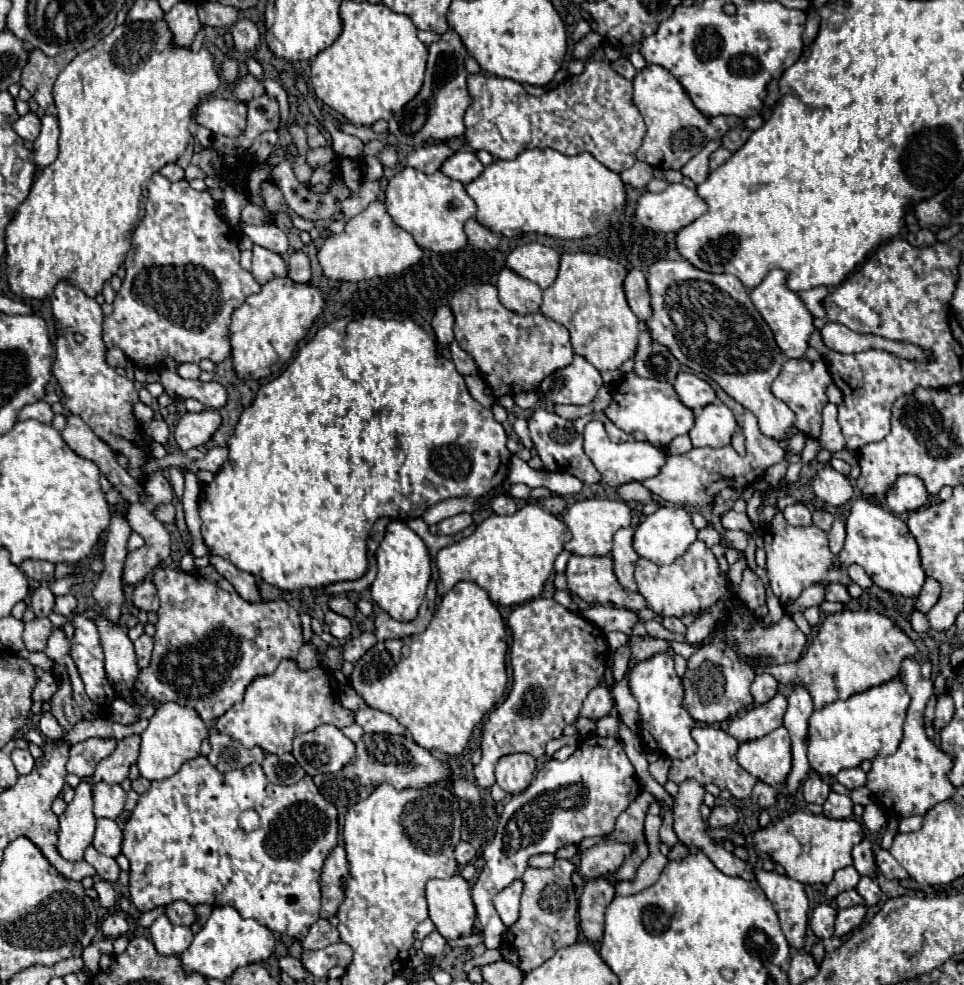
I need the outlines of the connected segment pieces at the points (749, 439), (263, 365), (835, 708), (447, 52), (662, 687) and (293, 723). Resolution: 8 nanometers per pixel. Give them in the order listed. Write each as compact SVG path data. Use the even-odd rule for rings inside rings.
M746 411L744 413L744 437L746 437L746 455L738 457L731 445L720 447L720 449L692 449L684 455L670 455L666 459L666 465L660 469L660 473L652 479L646 479L642 485L650 489L654 495L662 497L668 503L676 505L690 505L690 507L704 507L710 505L714 495L724 487L740 487L740 485L752 485L754 481L764 477L764 471L780 463L784 459L784 449L776 439L768 439L760 427L756 417Z
M276 277L262 285L260 295L250 295L242 307L232 313L230 323L230 343L232 343L232 367L240 379L264 379L270 377L290 361L296 345L314 319L320 315L324 299L320 291L312 285L294 283L290 277Z
M892 679L884 685L872 687L864 693L856 693L846 701L834 701L830 705L824 705L822 709L814 709L810 721L808 721L808 761L810 769L816 771L822 777L834 777L842 769L858 767L864 759L874 759L878 755L892 755L902 739L902 725L906 717L910 697L904 689L904 683L900 679Z
M448 29L438 43L432 43L428 47L428 53L430 53L428 67L420 93L410 103L406 103L398 113L394 113L394 117L388 121L388 133L394 137L394 141L406 147L424 145L428 139L448 141L452 137L462 137L466 131L462 117L466 107L472 103L466 89L468 71L464 67L468 51L462 45L456 31Z
M660 653L640 661L630 675L630 689L640 705L640 737L644 751L658 751L672 759L690 757L696 751L696 743L690 737L694 719L682 707L682 679L674 671L672 657Z
M284 659L278 669L268 677L256 677L246 693L244 701L230 707L216 723L220 733L238 739L244 747L262 747L266 753L290 753L294 737L316 729L318 725L332 723L338 729L350 725L354 721L352 711L346 711L336 697L332 697L332 687L326 671L322 667L314 667L308 671L300 671L296 663Z

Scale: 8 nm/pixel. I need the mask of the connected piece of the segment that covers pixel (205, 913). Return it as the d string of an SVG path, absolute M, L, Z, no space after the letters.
M196 905L194 907L194 911L196 911L196 915L198 915L198 919L196 919L196 923L190 927L193 934L198 933L202 927L204 927L204 923L208 921L208 917L210 917L210 913L212 913L212 907L210 905Z

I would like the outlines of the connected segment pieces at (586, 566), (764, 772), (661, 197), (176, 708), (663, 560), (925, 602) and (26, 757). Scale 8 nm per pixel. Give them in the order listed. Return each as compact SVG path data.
M572 555L566 567L568 591L590 605L612 603L616 607L626 607L640 611L646 605L646 599L640 593L624 591L612 571L610 557L578 557Z
M784 727L774 729L762 739L742 743L738 749L738 763L756 779L778 787L792 769L790 737Z
M678 183L668 185L662 193L642 193L634 215L640 225L652 231L676 233L678 229L704 215L706 209L706 203L696 195L696 191Z
M162 703L150 719L146 731L140 735L140 755L136 761L140 775L148 781L162 781L172 777L184 761L198 757L200 743L207 737L208 729L194 709L182 707L178 703Z
M666 505L666 507L660 507L656 513L644 517L644 521L636 527L634 531L634 551L656 563L656 565L668 565L668 563L674 563L680 555L684 555L688 551L688 547L696 541L696 527L692 525L690 521L690 515L682 509L682 507L676 507L676 505Z
M926 577L926 583L924 583L920 595L914 599L914 609L920 613L928 613L936 605L938 597L940 597L938 581L934 581L932 577Z
M14 749L12 753L12 761L14 761L14 767L20 775L28 775L34 767L34 759L30 755L30 751L22 751L22 749Z

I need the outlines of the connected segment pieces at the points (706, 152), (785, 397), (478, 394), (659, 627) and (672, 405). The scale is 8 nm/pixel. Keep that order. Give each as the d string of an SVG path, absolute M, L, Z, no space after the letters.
M714 139L712 143L708 143L708 145L700 151L700 155L696 155L694 159L690 159L690 161L682 167L682 175L688 177L688 179L692 179L696 185L702 183L702 181L708 177L708 157L710 157L710 153L716 151L720 145L722 145L720 139Z
M788 359L780 371L780 375L776 377L776 381L772 383L772 393L782 399L796 415L796 427L808 435L808 437L818 437L820 435L820 423L822 423L822 407L828 403L824 391L826 385L832 383L832 377L828 373L826 361L820 359L818 363L808 363L806 359Z
M468 375L468 377L466 377L466 387L468 387L470 395L472 395L476 401L480 401L480 403L486 405L486 407L492 407L492 401L484 395L484 381L482 381L482 377L478 377L478 375Z
M655 620L645 622L644 626L645 626L646 632L651 637L677 641L677 642L685 642L684 634L668 631L663 627L663 625L660 622L657 622Z
M628 373L614 389L612 403L606 409L606 417L616 427L632 435L636 441L646 441L660 449L666 449L674 437L686 435L694 425L694 413L678 401L670 383L644 379L634 373Z

